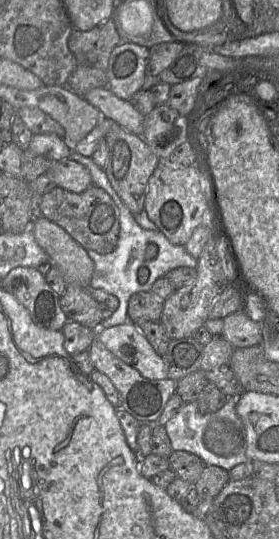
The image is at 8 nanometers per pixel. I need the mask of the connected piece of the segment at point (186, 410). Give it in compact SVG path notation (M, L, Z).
M229 397L226 404L214 413L198 411L196 401L185 403L165 425L174 451L187 451L197 455L206 465L219 466L230 471L238 464L248 462L246 431L236 406L239 397Z

